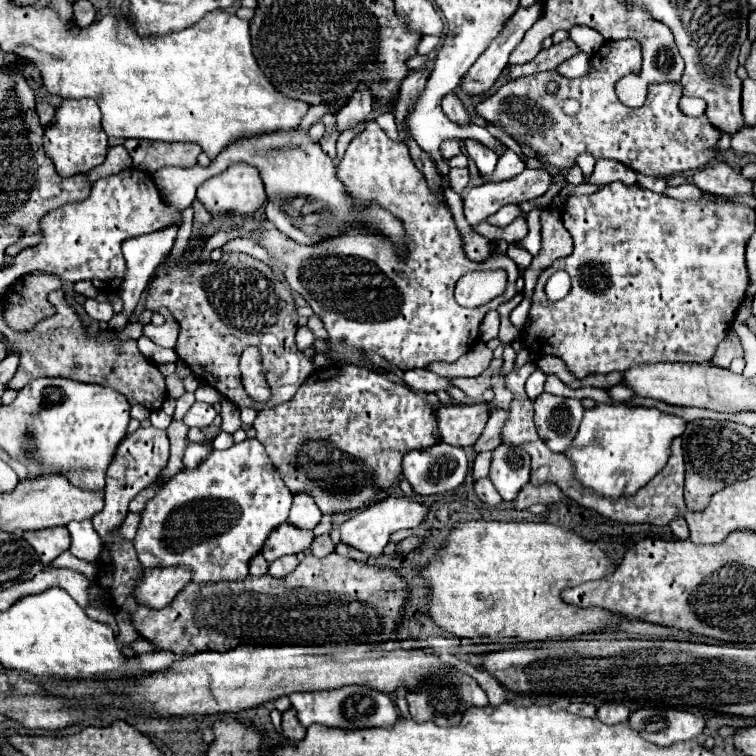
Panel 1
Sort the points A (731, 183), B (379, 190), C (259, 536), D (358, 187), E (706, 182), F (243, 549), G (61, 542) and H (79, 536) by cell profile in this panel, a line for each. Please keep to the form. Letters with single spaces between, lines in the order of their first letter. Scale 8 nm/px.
A E
B D
C F
G
H

